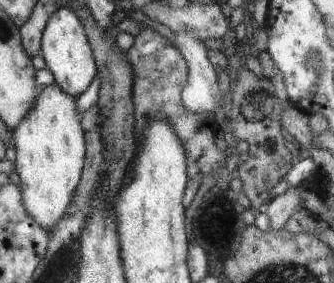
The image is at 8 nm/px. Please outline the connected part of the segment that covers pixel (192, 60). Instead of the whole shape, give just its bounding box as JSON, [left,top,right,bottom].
[171,30,230,113]

